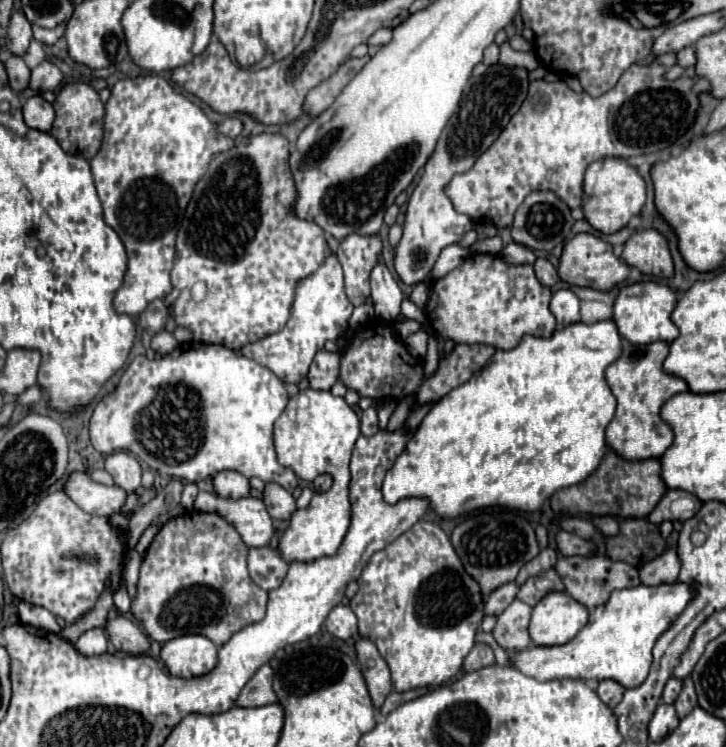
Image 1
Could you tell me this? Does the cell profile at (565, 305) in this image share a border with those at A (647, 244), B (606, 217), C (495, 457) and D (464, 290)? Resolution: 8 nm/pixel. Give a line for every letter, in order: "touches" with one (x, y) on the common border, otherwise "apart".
A: apart
B: apart
C: touches (567, 325)
D: touches (551, 310)

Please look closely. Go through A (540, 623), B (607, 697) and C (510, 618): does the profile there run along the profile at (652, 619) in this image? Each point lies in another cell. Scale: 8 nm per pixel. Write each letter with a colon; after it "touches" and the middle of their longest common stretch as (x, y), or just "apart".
A: touches (576, 634)
B: touches (612, 680)
C: touches (520, 650)

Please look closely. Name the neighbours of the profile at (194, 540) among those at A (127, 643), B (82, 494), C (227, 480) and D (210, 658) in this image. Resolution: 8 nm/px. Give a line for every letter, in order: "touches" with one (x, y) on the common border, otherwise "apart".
A: touches (140, 626)
B: apart
C: apart
D: touches (194, 634)

